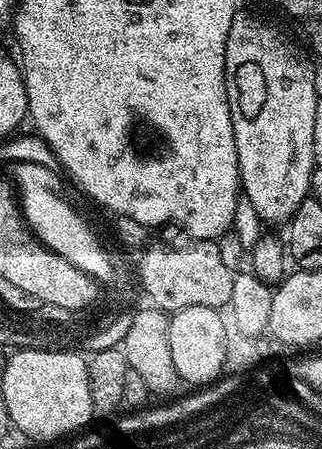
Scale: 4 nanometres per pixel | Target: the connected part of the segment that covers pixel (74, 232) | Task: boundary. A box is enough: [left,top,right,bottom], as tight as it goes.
[16,182,113,281]

